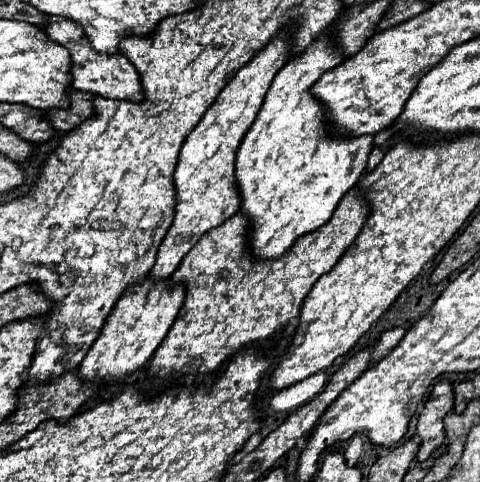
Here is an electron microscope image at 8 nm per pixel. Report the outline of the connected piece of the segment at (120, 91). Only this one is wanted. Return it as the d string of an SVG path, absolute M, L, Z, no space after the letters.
M52 16L46 34L52 40L60 42L64 48L68 48L72 54L72 88L92 92L102 98L118 98L118 100L132 100L132 102L144 100L140 74L124 54L114 54L114 56L100 54L98 50L92 48L90 40L84 36L84 30L78 28L78 24L68 18Z

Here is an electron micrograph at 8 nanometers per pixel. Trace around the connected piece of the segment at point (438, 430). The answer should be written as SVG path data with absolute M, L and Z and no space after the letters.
M440 380L424 404L424 410L418 416L416 434L420 436L420 450L416 454L416 462L424 462L438 446L444 444L444 416L454 408L454 392L448 380Z

